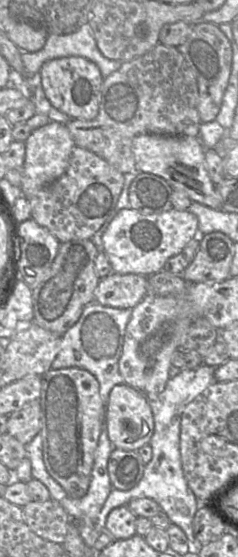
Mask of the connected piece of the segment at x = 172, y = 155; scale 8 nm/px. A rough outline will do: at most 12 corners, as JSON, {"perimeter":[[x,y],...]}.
{"perimeter":[[134,137],[138,172],[221,210],[198,137]]}

